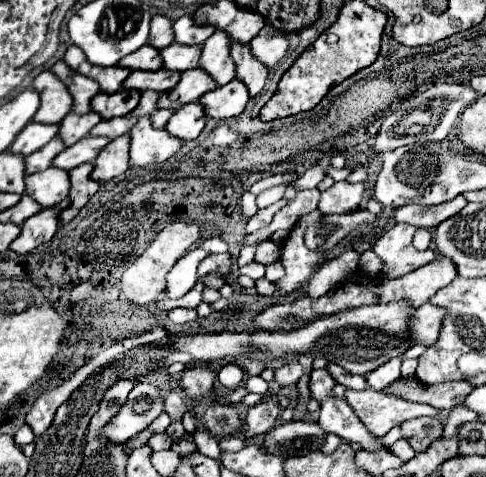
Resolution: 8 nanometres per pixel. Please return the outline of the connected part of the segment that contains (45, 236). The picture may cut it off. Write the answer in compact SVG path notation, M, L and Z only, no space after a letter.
M66 197L62 203L58 203L56 207L48 207L42 209L40 213L32 215L30 219L26 219L22 223L22 233L10 243L10 249L16 253L28 253L32 251L30 247L38 247L46 241L50 241L58 229L58 221L60 221L60 213L62 209L66 209L70 205L70 199Z

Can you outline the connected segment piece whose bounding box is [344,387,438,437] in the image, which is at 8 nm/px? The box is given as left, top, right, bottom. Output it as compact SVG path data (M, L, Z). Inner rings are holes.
M370 387L364 391L346 389L344 399L356 411L358 419L368 427L368 431L372 431L372 435L376 437L384 437L392 427L400 425L406 419L438 415L438 411L430 405L410 403L400 397L392 397L382 391L374 391Z

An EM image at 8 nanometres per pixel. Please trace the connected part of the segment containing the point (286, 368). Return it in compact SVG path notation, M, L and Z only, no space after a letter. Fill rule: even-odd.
M286 363L282 367L278 367L274 371L274 380L281 386L288 386L290 384L296 384L302 377L302 365L298 363Z

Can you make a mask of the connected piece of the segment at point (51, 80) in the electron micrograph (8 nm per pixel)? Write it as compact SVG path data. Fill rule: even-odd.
M42 71L34 79L34 87L42 99L34 115L34 121L60 123L72 109L72 95L64 87L64 83L52 71Z

